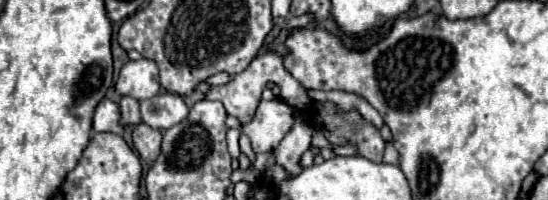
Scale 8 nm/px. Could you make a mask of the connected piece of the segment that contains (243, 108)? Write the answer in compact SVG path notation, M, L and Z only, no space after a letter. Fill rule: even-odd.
M264 53L262 57L256 57L248 69L244 69L242 73L234 75L234 79L226 85L220 85L220 87L212 87L208 93L206 93L206 99L214 99L214 101L220 101L226 109L226 113L234 115L242 125L246 125L254 113L256 113L256 107L262 99L262 89L268 85L268 83L276 83L282 91L282 97L294 105L294 107L300 107L304 111L310 109L310 99L306 97L306 89L302 85L298 85L298 81L294 81L294 77L290 77L290 73L286 73L284 65L282 65L282 57L280 55L274 55L274 53Z

